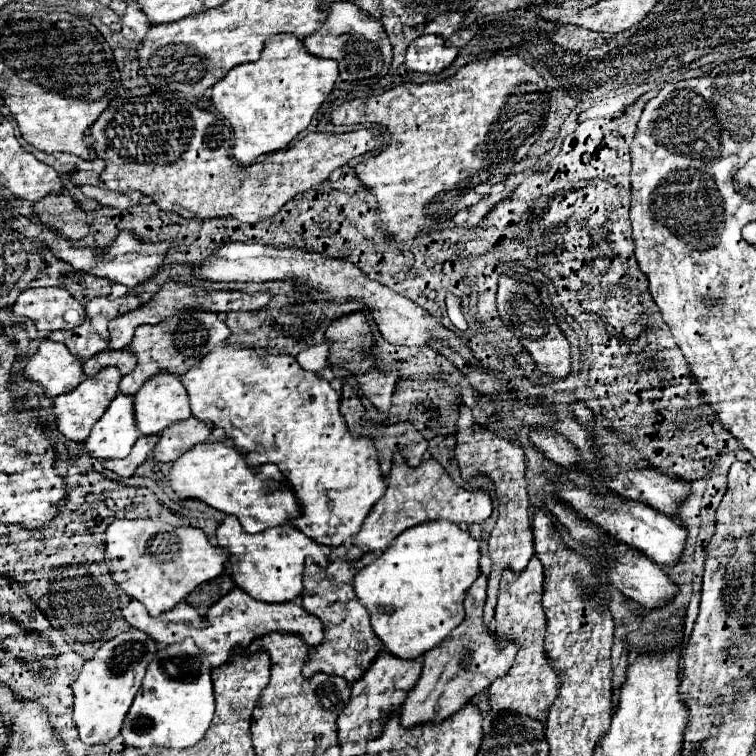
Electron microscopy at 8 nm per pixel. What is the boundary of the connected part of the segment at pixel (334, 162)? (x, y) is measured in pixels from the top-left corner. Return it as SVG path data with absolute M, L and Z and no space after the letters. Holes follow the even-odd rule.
M151 88L149 96L145 96L147 106L107 106L107 110L95 120L91 126L91 136L95 138L95 152L105 160L107 168L101 174L101 180L109 190L127 192L137 190L145 196L151 196L155 204L163 210L185 208L193 212L197 218L215 218L215 216L233 216L239 222L255 224L259 218L269 218L281 210L285 202L289 202L295 194L313 190L329 174L341 166L345 166L351 158L357 158L365 152L379 150L385 142L381 130L365 128L347 134L329 134L329 132L313 132L303 140L295 142L287 150L271 152L265 162L255 162L251 166L239 166L227 150L209 148L209 126L229 126L223 116L217 114L213 104L191 106L187 98L177 98L171 90ZM187 106L187 114L179 114L179 110Z

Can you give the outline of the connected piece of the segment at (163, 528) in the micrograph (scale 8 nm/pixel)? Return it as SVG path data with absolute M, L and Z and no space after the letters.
M113 520L105 532L105 560L113 580L135 600L143 602L151 616L171 610L187 594L191 594L199 584L217 578L223 572L225 556L219 548L211 546L205 532L191 526L171 526L159 520Z

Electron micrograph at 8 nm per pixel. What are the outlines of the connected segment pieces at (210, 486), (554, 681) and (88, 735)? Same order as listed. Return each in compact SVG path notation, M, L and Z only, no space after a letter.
M203 442L187 450L173 462L169 478L179 498L199 498L215 510L237 516L243 530L251 534L271 526L293 524L301 514L295 492L275 464L249 466L247 454L221 442Z
M531 558L527 568L519 574L513 570L503 570L503 580L499 588L499 600L495 606L495 622L497 622L497 634L503 638L509 638L519 644L519 652L515 656L513 666L509 672L501 678L497 678L489 686L489 698L491 698L491 710L497 716L499 712L519 712L527 714L531 718L543 718L543 714L553 704L555 696L561 688L561 678L553 670L551 660L545 654L545 632L547 632L547 618L541 606L543 600L543 566L539 558Z
M129 628L127 632L117 634L115 638L107 640L91 660L85 662L79 678L73 684L75 706L73 706L73 720L79 730L79 738L85 744L105 744L115 738L121 730L123 718L141 688L145 668L157 652L157 642L143 634L141 630Z

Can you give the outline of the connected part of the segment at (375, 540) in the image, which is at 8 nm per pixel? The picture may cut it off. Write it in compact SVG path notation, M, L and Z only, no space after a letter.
M399 450L393 454L393 466L387 478L387 492L367 514L359 534L353 538L353 544L363 550L361 562L375 562L403 530L417 526L427 520L449 520L459 526L469 526L473 522L485 522L491 516L493 504L487 488L463 488L453 482L449 472L435 460L427 458L419 466L407 466Z

